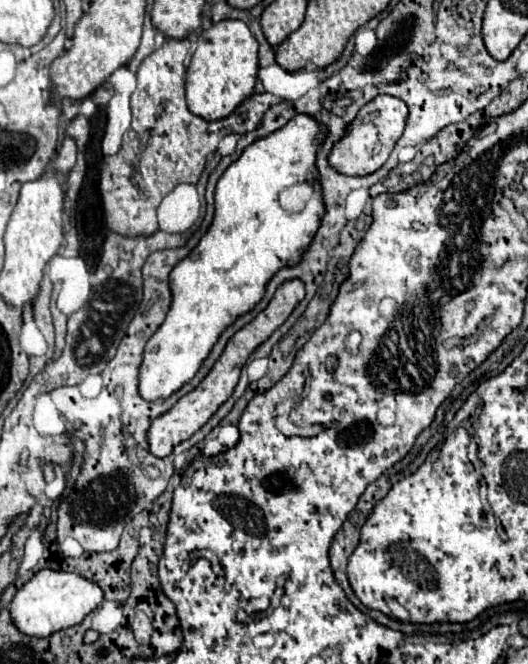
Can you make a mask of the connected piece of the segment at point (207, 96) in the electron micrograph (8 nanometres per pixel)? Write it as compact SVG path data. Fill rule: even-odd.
M226 19L220 23L212 23L210 29L204 29L198 35L198 47L196 53L188 65L186 73L186 99L188 99L188 109L206 119L206 121L220 121L232 115L232 111L244 103L250 95L254 95L254 85L258 79L258 41L250 33L250 29L238 21L238 19Z

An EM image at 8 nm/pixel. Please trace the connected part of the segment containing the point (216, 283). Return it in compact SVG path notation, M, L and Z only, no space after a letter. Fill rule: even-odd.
M296 115L286 127L274 131L272 135L258 139L244 149L238 161L234 161L216 185L216 213L210 229L200 239L198 247L182 259L170 273L172 307L166 321L150 337L144 351L144 361L140 367L140 395L146 401L156 401L158 397L170 397L182 385L186 385L200 369L204 359L210 355L218 337L226 327L230 327L238 317L252 311L264 297L268 281L284 267L294 267L302 261L304 251L312 245L322 217L326 213L324 195L319 184L316 155L328 137L328 127L318 123L310 115ZM308 183L314 195L308 205L298 213L288 213L278 201L278 193L290 185Z

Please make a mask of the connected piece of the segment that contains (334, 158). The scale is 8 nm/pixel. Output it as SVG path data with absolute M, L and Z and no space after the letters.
M378 95L360 109L354 123L350 123L348 133L342 137L340 143L334 145L330 153L330 165L344 175L370 175L378 171L386 163L396 141L402 137L406 127L406 117L408 117L408 107L402 99L392 95Z

